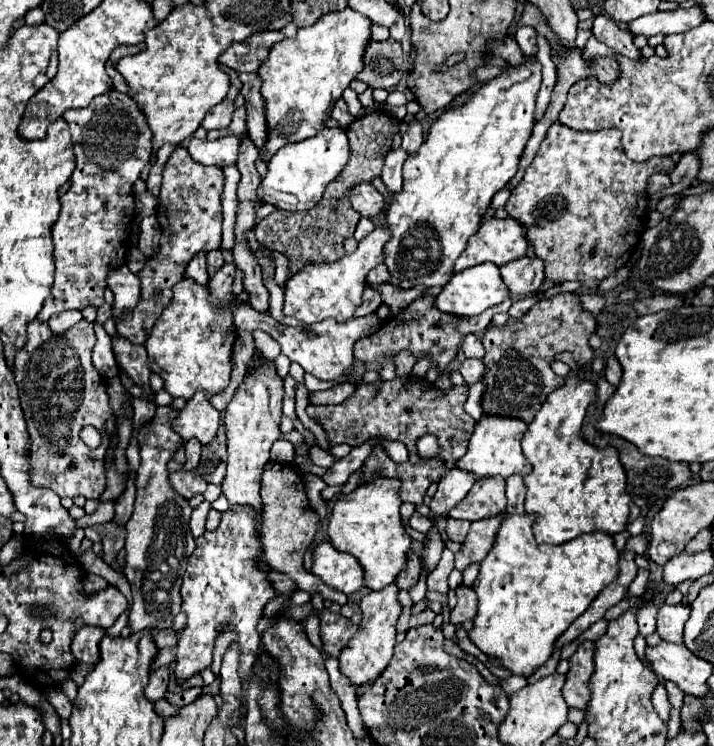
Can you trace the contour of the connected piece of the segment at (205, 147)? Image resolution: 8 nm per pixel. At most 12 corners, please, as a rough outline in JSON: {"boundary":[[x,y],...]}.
{"boundary":[[191,138],[189,156],[205,166],[229,166],[237,160],[239,138],[215,142]]}

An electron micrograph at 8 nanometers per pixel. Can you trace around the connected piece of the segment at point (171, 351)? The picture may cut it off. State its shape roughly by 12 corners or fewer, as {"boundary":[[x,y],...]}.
{"boundary":[[173,286],[145,340],[173,398],[227,388],[237,338],[205,286]]}

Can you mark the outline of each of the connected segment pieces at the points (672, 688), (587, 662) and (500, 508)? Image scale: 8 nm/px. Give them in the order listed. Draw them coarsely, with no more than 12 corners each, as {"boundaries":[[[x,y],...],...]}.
{"boundaries":[[[665,682],[673,708],[681,708],[685,694],[675,684]],[[583,642],[569,658],[563,698],[585,710],[595,644]],[[477,480],[449,516],[475,522],[505,512],[505,480]]]}

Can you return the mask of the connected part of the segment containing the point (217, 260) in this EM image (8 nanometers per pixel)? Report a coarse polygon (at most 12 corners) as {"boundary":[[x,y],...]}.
{"boundary":[[221,250],[207,254],[209,278],[223,266]]}

